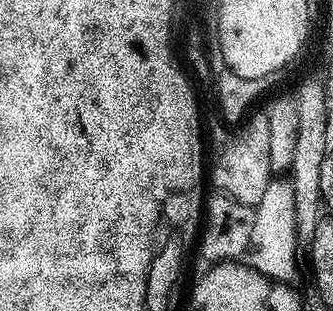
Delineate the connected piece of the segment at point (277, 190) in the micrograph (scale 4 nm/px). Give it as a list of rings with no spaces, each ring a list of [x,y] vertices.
[[[283,176],[272,177],[265,188],[265,196],[254,206],[252,240],[249,262],[255,269],[274,279],[275,282],[294,283],[299,274],[299,245],[297,208],[293,202],[293,184]]]

